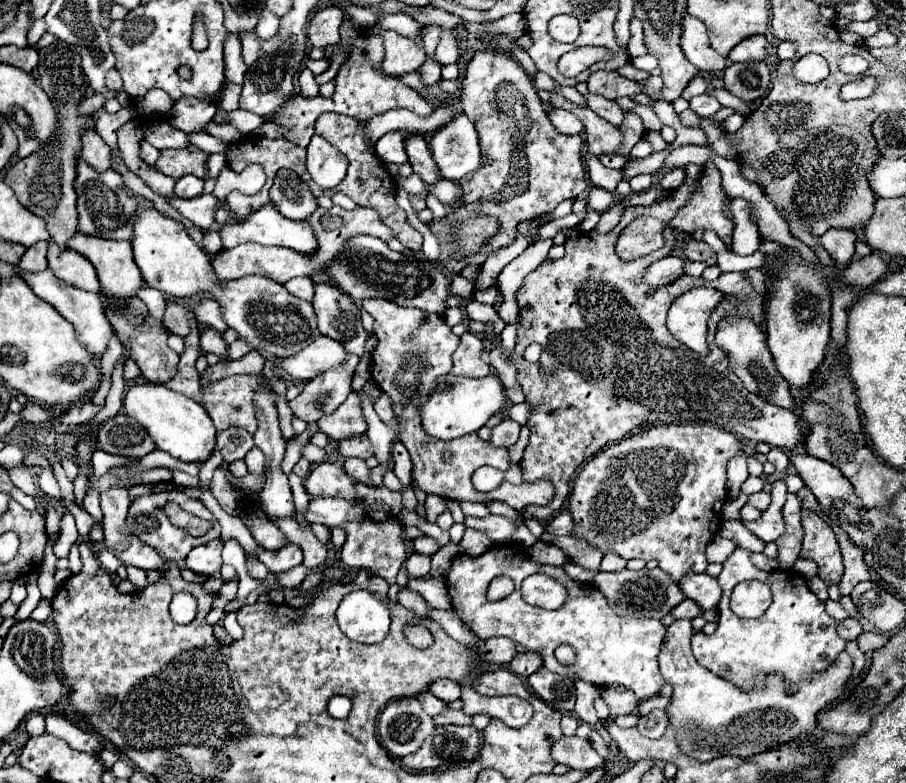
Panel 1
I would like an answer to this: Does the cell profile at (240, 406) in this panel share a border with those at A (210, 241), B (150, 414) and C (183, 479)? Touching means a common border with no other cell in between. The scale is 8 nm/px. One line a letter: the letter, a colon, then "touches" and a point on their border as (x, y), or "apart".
A: apart
B: touches (210, 418)
C: apart

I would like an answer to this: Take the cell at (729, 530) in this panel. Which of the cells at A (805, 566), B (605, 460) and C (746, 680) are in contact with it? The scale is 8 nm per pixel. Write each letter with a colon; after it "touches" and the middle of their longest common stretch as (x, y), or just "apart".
A: apart
B: touches (719, 526)
C: touches (744, 548)

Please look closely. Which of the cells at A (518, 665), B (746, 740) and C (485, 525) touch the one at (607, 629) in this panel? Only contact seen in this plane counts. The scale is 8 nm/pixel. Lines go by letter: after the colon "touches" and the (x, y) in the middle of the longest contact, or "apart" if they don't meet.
A: touches (538, 656)
B: touches (657, 656)
C: touches (502, 542)

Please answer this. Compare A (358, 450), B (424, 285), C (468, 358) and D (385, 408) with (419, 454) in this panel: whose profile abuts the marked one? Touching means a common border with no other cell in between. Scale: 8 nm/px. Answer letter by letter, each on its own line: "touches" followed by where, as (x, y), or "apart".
A: apart
B: touches (400, 305)
C: touches (453, 354)
D: touches (391, 403)

